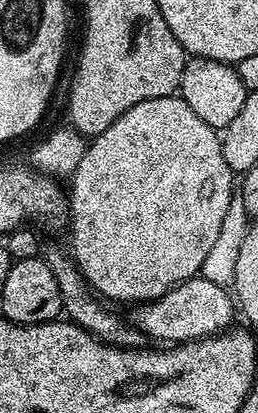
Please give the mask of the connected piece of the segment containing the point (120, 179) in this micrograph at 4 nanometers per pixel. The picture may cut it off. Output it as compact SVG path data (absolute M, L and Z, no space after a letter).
M178 94L140 102L132 106L132 110L116 118L116 122L108 126L108 130L104 130L87 143L84 158L80 158L80 166L76 166L69 184L70 240L74 243L74 248L72 247L74 263L78 265L82 277L99 297L107 301L123 300L126 306L160 298L169 288L175 288L177 284L183 284L185 280L190 280L201 273L204 258L208 258L216 238L220 238L220 226L224 226L224 214L228 214L230 199L236 195L236 176L230 171L228 162L224 162L219 133L210 128L208 122L204 122L204 118L200 118L200 114L196 114L196 110L192 110L192 106L188 106L188 102L184 102Z

